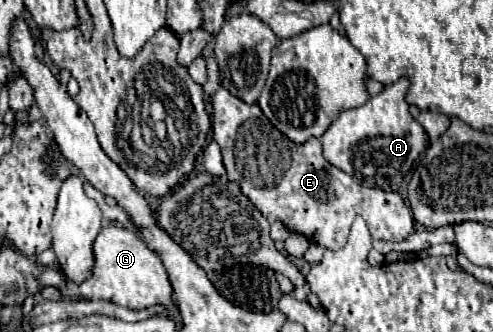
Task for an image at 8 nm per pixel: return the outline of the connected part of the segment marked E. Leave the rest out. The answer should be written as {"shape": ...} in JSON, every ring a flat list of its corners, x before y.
{"shape":[[219,87,213,95,213,139,219,143,223,153,223,163,229,173,229,181,239,183,243,195,263,213,263,217,273,223,281,221,289,231,305,235,309,241,315,241,327,249,341,249,347,243,347,235,351,229,351,223,357,215,361,215,369,227,369,233,373,239,381,241,405,241,415,229,415,221,411,215,409,205,403,201,399,193,387,193,383,189,371,189,361,183,357,183,351,175,345,171,333,167,321,151,321,141,311,137,307,143,297,145,289,137,285,137,281,131,269,123,269,119,263,115,261,107,247,105,245,101,231,95,225,87]]}

